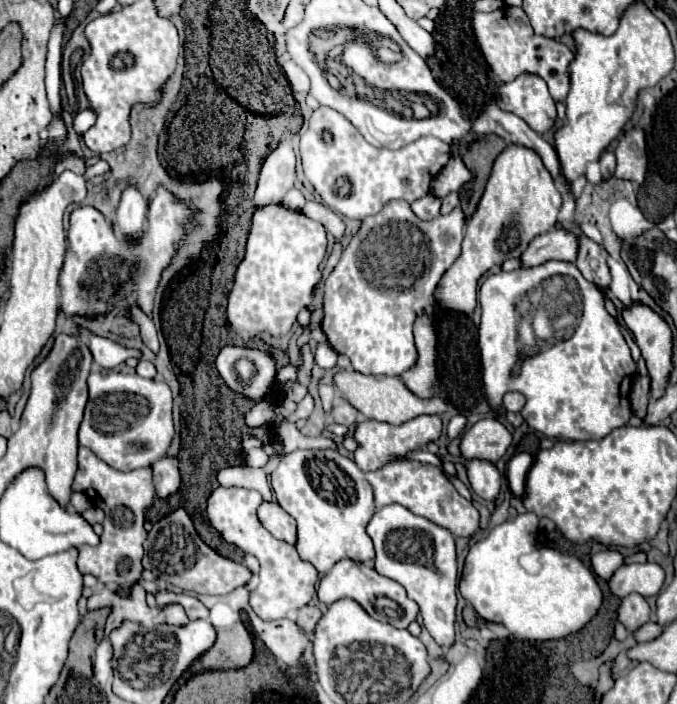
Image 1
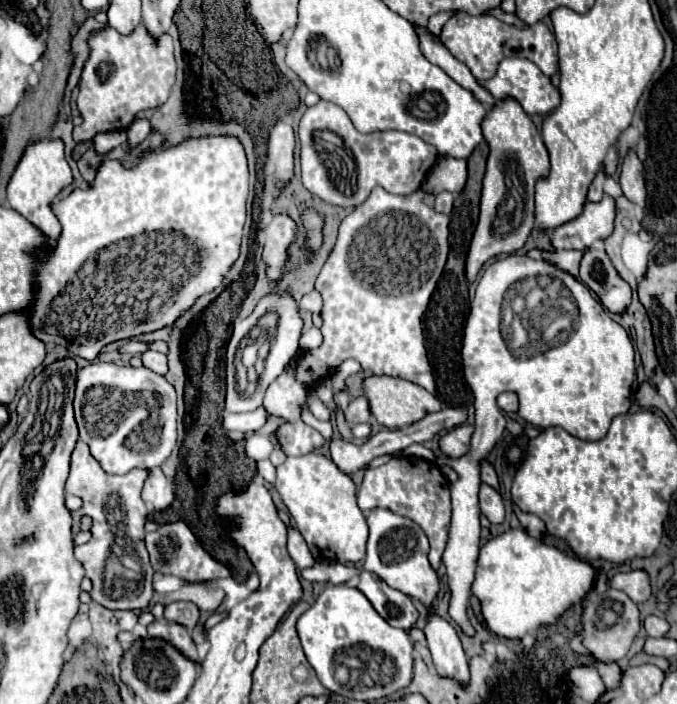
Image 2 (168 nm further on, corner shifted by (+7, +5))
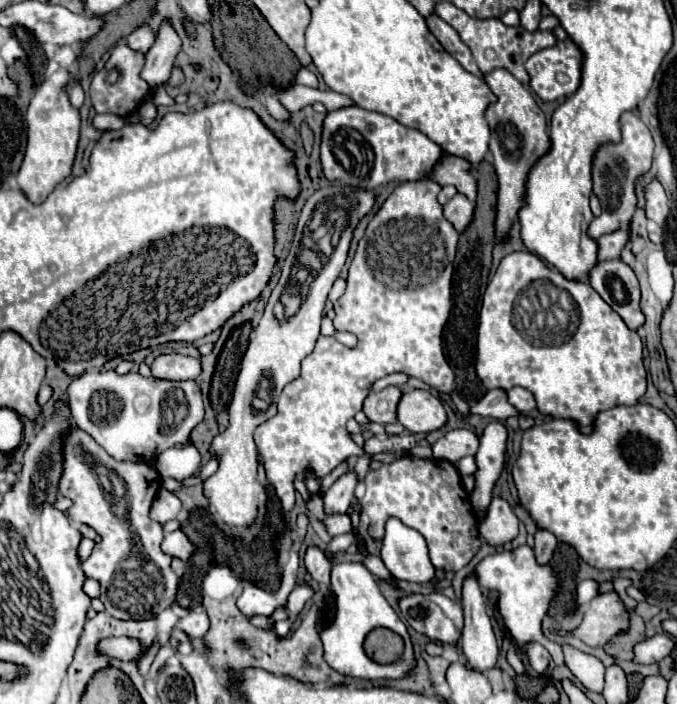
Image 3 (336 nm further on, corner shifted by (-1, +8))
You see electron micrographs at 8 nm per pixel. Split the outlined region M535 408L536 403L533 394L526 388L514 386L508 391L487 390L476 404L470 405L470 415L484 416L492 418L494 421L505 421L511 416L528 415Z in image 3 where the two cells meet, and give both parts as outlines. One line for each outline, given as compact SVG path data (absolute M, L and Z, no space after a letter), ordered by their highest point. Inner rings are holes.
M514 386L511 390L506 391L507 401L509 404L519 412L519 415L531 412L536 408L535 398L533 394L526 390L526 388L521 388L521 386Z
M492 389L487 390L476 404L470 405L470 415L484 416L494 421L505 421L511 416L519 416L519 412L507 401L505 390Z

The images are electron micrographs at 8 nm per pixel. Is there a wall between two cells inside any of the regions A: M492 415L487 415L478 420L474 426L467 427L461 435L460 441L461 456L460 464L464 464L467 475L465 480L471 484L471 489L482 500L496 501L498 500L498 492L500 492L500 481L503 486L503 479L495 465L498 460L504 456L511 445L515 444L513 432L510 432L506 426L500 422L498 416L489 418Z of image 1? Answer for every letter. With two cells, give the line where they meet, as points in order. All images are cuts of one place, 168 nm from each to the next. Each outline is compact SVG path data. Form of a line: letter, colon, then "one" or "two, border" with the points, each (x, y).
A: two, border (463, 458), (478, 457), (488, 459), (494, 463)

